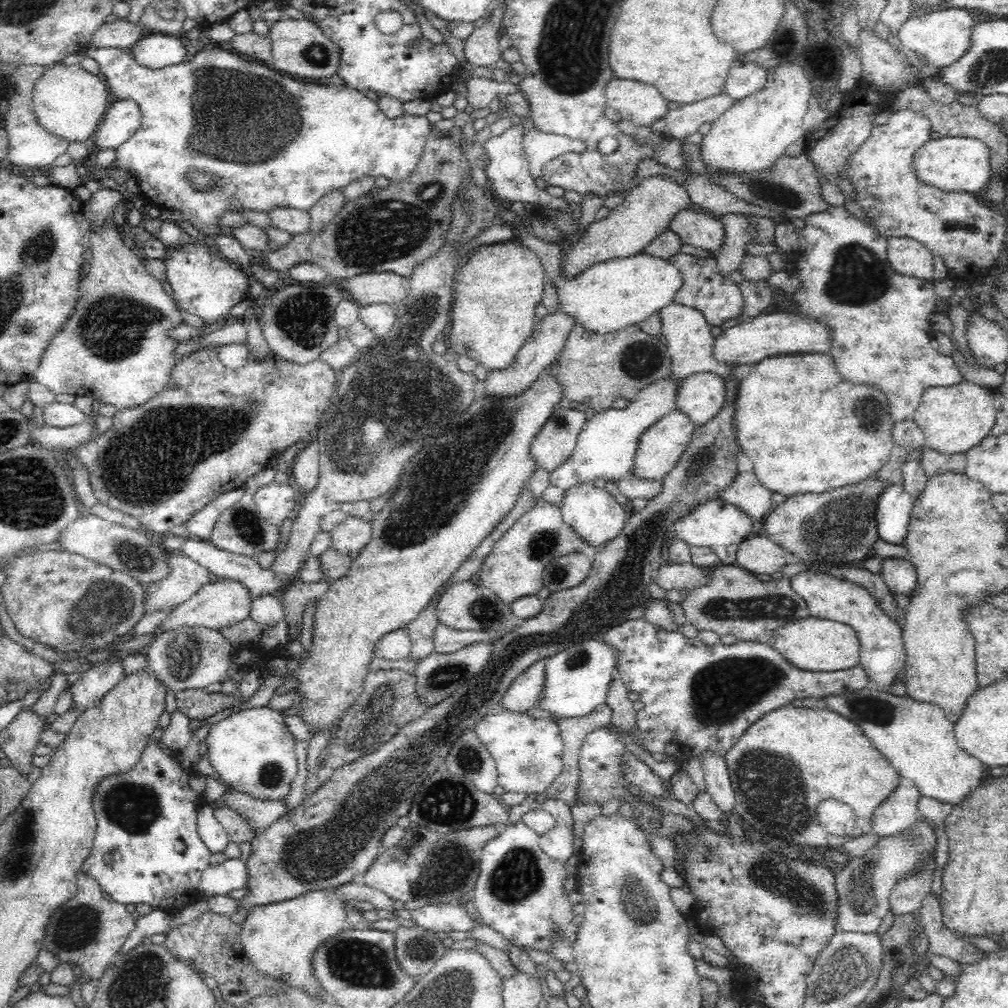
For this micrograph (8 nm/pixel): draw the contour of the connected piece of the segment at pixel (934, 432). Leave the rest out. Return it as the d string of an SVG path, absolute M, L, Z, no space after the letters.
M963 380L954 386L926 389L911 418L924 433L924 446L942 454L964 455L990 434L997 419L997 410L994 408L994 397L990 388Z

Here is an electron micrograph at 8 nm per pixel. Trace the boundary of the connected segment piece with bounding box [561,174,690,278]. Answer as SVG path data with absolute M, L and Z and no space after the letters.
M648 176L630 190L622 204L614 208L607 218L590 223L581 239L568 248L561 262L562 276L572 278L593 264L613 258L628 258L642 252L652 239L668 229L670 221L678 212L687 209L690 204L688 194L688 188L673 180L671 176Z

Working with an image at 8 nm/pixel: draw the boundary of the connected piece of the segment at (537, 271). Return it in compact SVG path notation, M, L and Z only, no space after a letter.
M497 242L480 247L454 276L450 351L476 360L487 370L510 366L534 332L534 310L541 304L544 276L538 255L522 244Z

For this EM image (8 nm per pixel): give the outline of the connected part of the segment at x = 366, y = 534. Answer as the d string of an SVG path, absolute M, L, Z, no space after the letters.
M354 516L347 517L342 524L336 525L334 530L331 530L331 548L344 555L362 551L372 538L372 523L372 520L363 521Z

